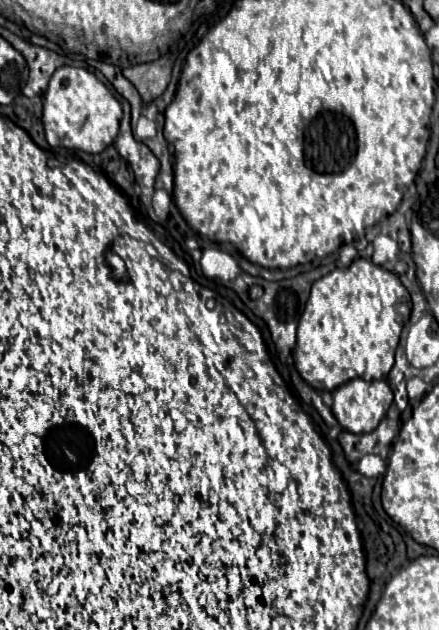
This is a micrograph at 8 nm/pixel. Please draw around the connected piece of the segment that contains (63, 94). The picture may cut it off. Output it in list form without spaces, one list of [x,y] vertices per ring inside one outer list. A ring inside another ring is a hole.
[[[63,66],[55,70],[55,76],[51,76],[49,88],[43,96],[43,126],[49,146],[65,146],[99,154],[115,142],[121,116],[123,112],[119,100],[93,72],[85,68]]]

